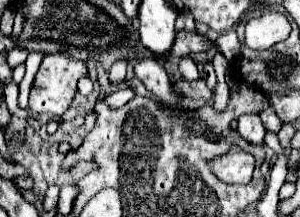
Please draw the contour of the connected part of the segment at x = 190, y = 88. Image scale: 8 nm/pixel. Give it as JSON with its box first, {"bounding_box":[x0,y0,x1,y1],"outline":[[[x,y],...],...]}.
{"bounding_box":[175,79,213,101],"outline":[[[181,79],[181,81],[175,83],[175,87],[177,87],[185,97],[191,97],[191,99],[205,99],[205,101],[209,101],[209,99],[213,97],[213,91],[207,87],[205,79],[197,79],[197,81],[193,81],[193,83],[187,83],[185,79]]]}

